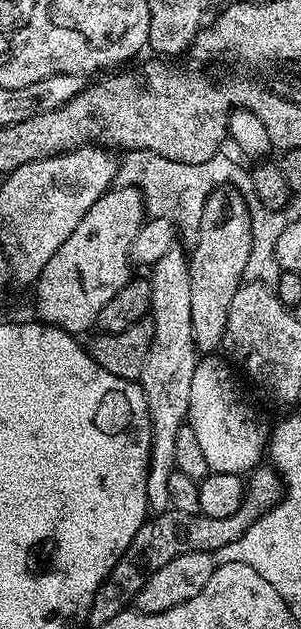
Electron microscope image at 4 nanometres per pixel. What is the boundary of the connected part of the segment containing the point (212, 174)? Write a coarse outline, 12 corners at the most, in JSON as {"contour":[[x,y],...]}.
{"contour":[[143,149],[121,165],[136,185],[148,214],[194,234],[207,197],[235,183],[224,155],[190,165]]}

